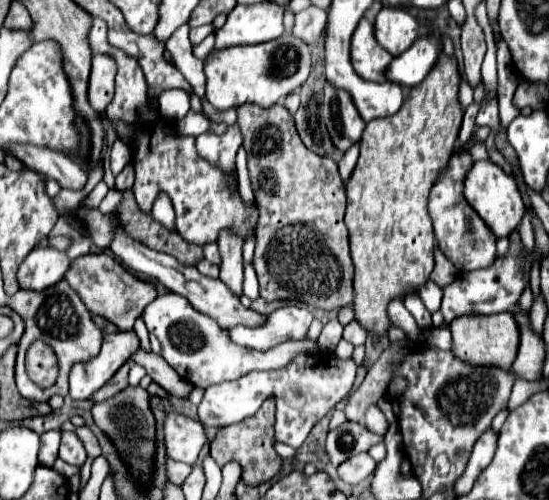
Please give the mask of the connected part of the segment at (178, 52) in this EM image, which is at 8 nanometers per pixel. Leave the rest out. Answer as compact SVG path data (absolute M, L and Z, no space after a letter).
M181 26L177 30L177 34L173 34L173 38L167 42L165 46L171 56L173 56L173 64L185 74L187 82L193 86L195 94L199 96L202 102L203 111L207 116L212 114L237 114L235 108L220 111L210 104L205 99L205 74L203 74L203 60L199 60L195 54L193 54L193 46L191 46L191 40L189 40L189 26Z

